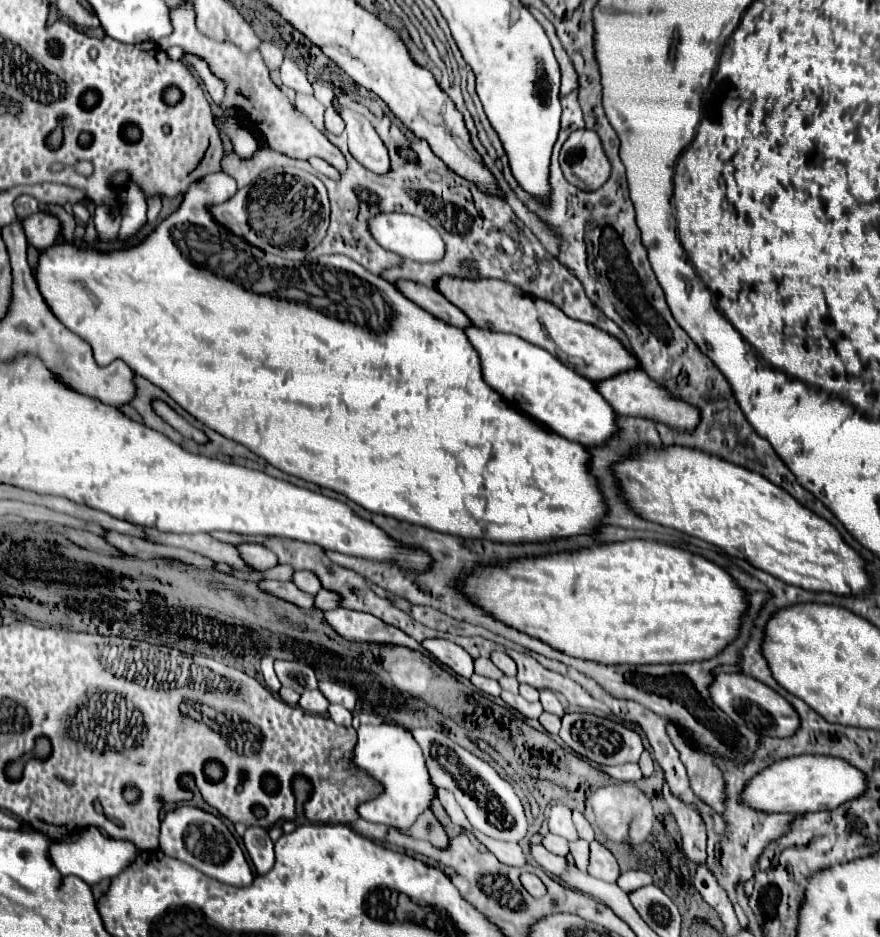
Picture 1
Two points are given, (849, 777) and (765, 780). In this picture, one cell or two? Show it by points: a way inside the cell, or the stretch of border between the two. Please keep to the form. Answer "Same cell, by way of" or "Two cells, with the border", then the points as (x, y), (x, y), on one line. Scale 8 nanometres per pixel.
Same cell, by way of (775, 786)

